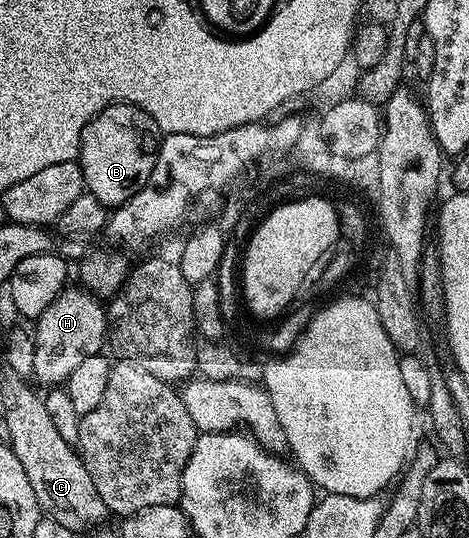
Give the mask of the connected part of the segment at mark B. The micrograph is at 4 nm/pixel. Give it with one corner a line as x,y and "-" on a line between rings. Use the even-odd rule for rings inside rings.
128,102
106,106
96,118
92,118
81,136
77,161
86,193
97,196
97,200
108,208
128,202
149,180
160,138
159,127
140,106

